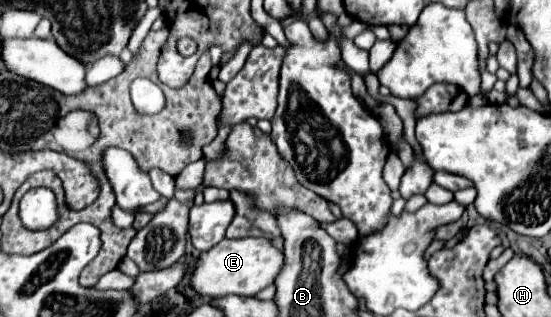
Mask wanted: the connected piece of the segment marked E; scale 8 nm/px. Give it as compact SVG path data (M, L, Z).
M223 238L217 246L201 252L191 270L191 288L201 296L255 296L277 276L283 266L283 252L275 250L265 238Z

